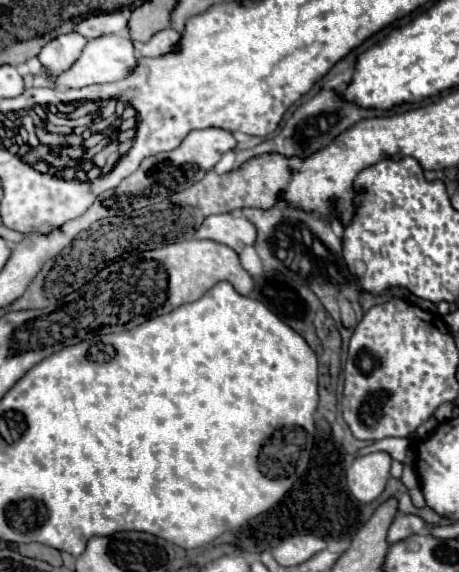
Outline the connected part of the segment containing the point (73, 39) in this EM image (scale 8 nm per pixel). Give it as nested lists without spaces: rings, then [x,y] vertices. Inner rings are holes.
[[[77,32],[63,34],[63,36],[51,40],[39,54],[39,60],[41,60],[43,68],[49,72],[49,76],[57,76],[57,74],[69,70],[73,66],[73,62],[81,56],[85,42],[87,40]]]

